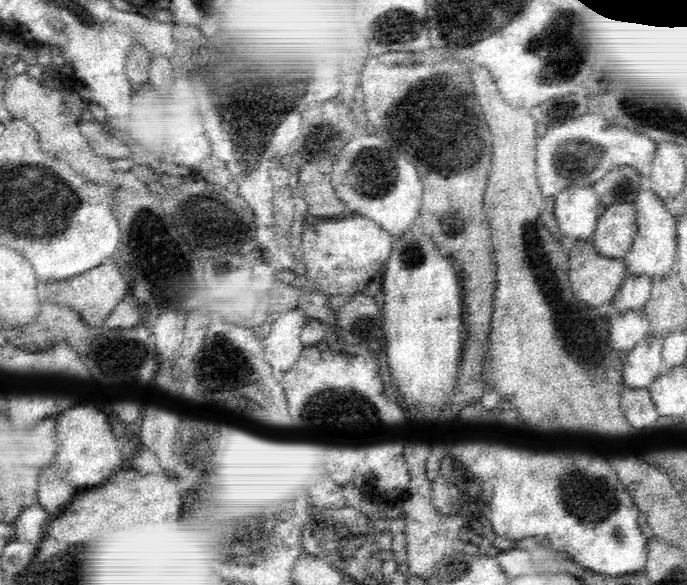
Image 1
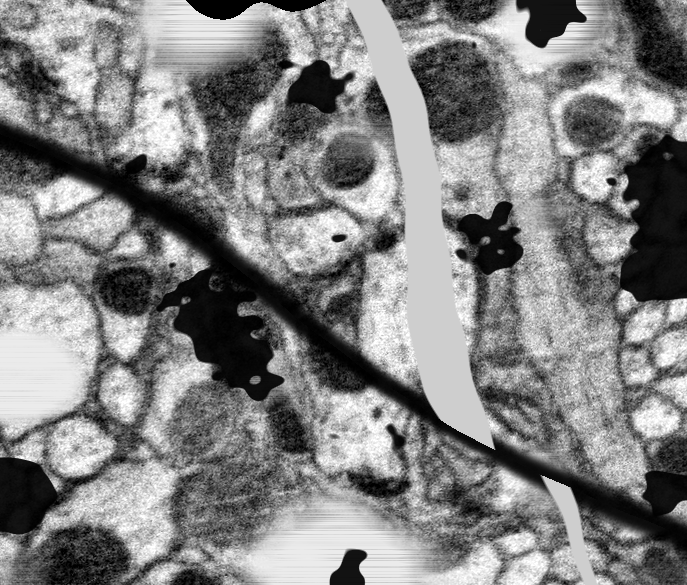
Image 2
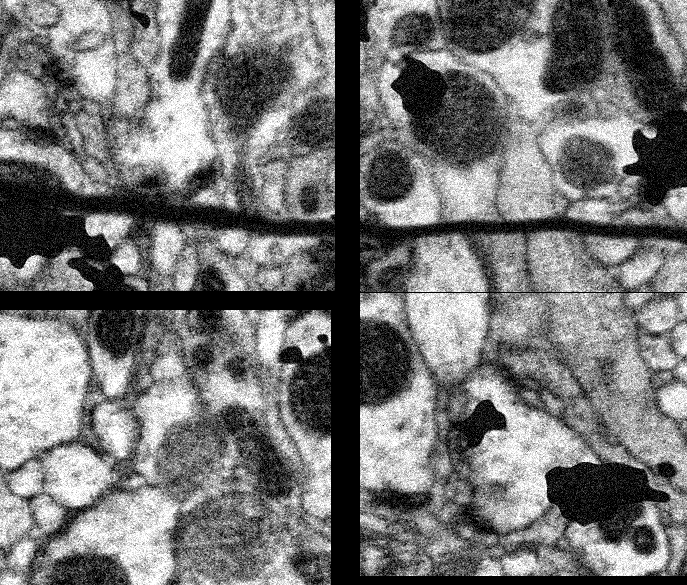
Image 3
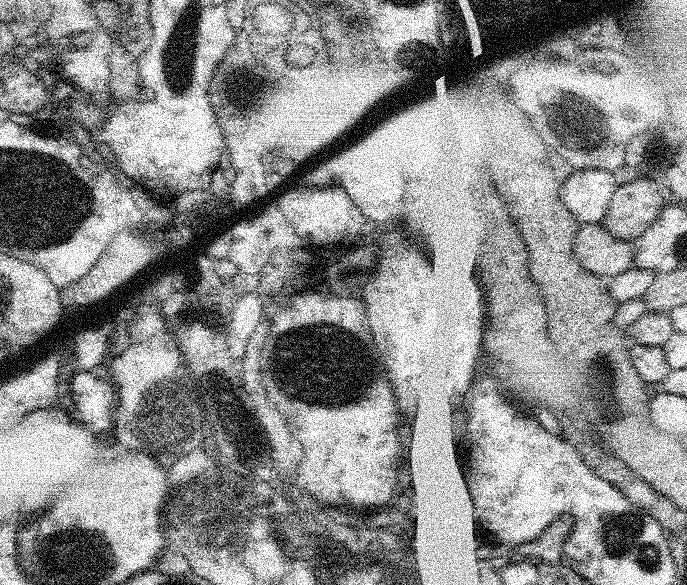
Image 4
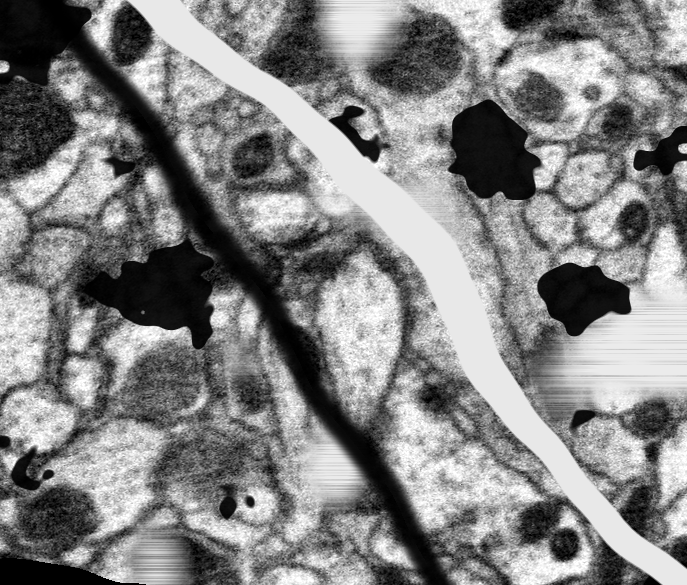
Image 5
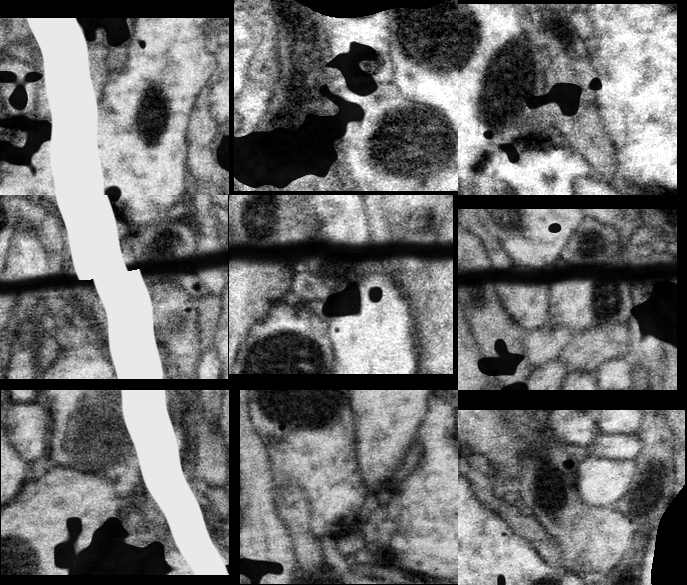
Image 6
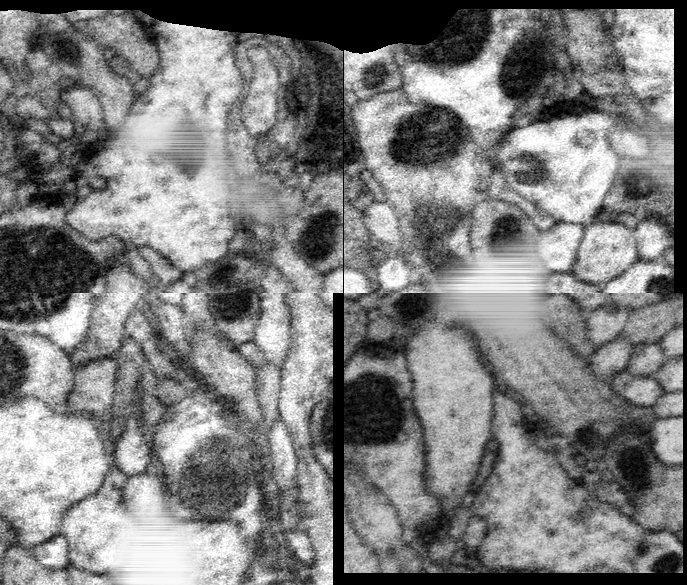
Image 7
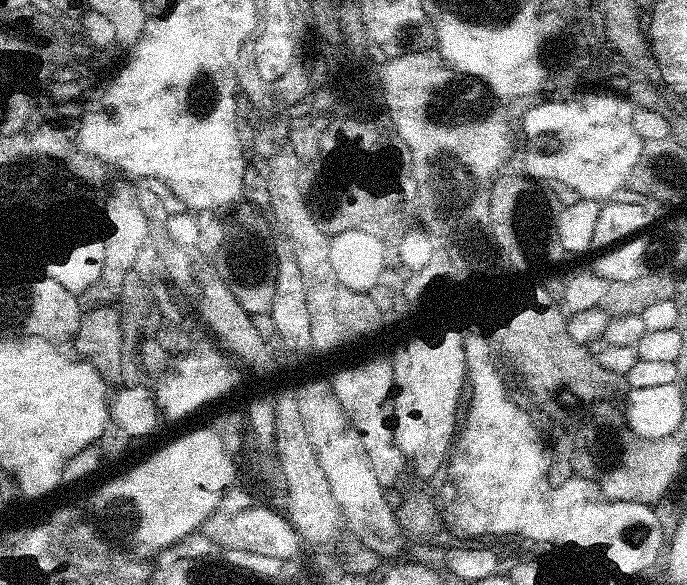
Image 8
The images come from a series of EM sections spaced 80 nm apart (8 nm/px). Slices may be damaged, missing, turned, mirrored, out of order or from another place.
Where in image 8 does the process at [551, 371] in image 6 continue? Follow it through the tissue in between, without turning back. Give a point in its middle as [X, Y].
[587, 326]

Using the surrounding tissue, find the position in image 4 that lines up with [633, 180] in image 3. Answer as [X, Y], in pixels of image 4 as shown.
[635, 148]

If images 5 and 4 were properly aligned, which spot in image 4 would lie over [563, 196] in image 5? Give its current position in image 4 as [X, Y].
[612, 228]

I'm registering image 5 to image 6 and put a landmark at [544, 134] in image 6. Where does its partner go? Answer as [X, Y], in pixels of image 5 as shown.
[573, 24]

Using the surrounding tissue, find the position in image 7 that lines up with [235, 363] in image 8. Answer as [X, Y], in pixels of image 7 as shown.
[224, 393]

